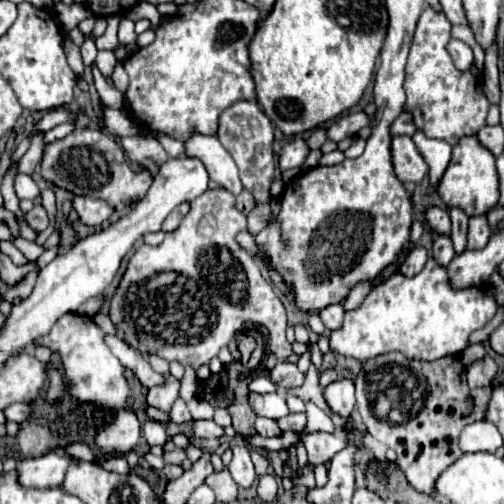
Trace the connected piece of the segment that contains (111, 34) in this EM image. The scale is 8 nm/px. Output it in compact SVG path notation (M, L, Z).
M108 16L106 18L106 22L108 22L108 28L106 28L106 32L100 36L100 38L96 38L96 48L98 50L116 50L116 48L120 48L120 42L118 42L118 22L120 22L120 18L122 16Z

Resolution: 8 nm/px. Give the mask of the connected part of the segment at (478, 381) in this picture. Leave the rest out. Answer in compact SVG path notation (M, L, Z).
M488 354L482 360L476 360L470 368L468 368L468 386L470 388L480 388L480 386L490 386L494 376L498 372L498 366L494 362L494 358L490 358Z

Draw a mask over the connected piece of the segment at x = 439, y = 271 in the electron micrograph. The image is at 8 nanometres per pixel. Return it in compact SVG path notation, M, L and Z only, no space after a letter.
M428 258L426 266L420 274L408 278L400 272L392 274L386 282L372 288L372 292L364 298L364 302L350 312L344 312L342 328L330 332L330 348L336 354L352 356L360 362L366 362L378 354L386 352L402 352L412 360L438 360L448 354L460 354L468 346L468 338L472 332L486 326L488 320L492 320L496 314L496 300L482 288L470 286L470 288L452 288L450 276L444 266L440 266L434 258Z

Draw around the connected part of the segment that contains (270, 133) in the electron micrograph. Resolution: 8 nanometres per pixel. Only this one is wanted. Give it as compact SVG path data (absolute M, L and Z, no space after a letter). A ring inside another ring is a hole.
M238 100L230 108L226 108L220 118L218 118L218 140L220 144L230 152L234 162L238 164L240 170L240 180L244 188L254 196L254 202L266 204L270 202L270 186L274 180L274 170L276 170L276 160L274 160L274 126L268 120L268 116L260 110L260 106L252 100ZM258 146L264 146L266 150L258 150Z

